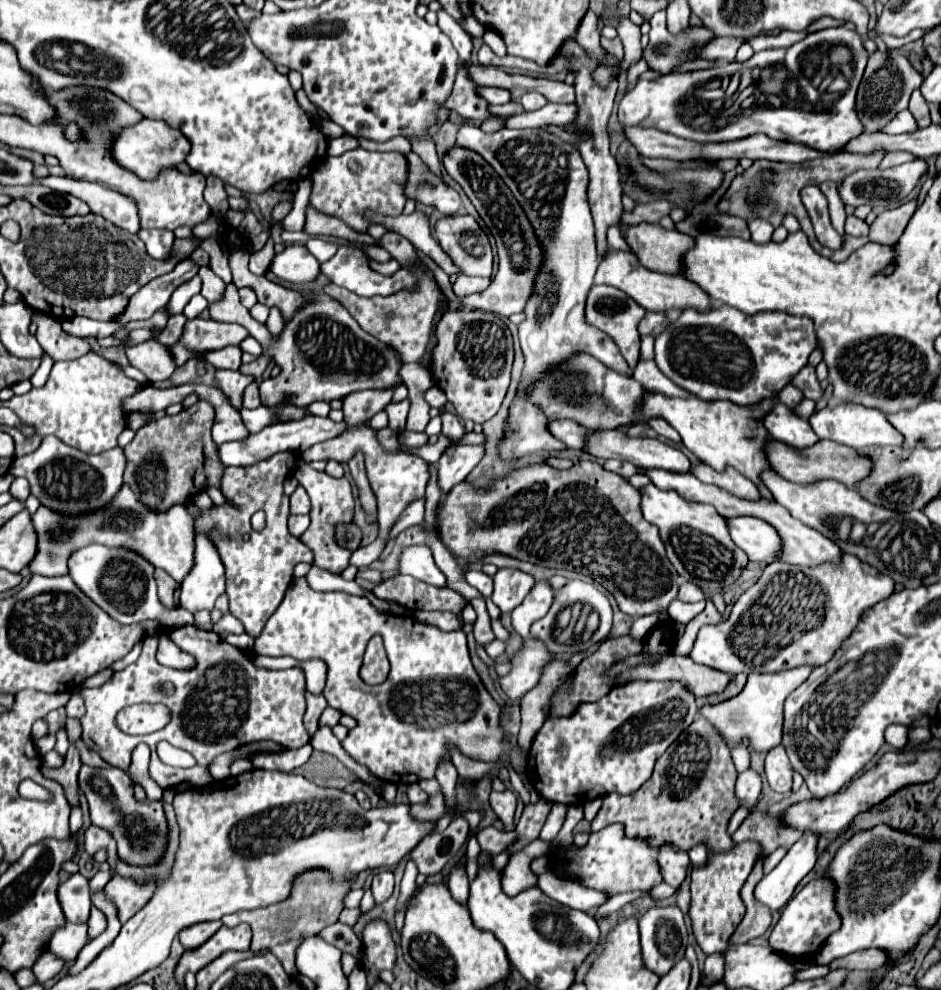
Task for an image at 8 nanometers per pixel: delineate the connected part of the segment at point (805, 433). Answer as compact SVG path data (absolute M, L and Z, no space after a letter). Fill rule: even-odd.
M775 404L765 416L763 416L763 426L765 430L775 438L781 440L789 446L813 446L817 442L817 434L809 430L809 422L789 410L785 404Z

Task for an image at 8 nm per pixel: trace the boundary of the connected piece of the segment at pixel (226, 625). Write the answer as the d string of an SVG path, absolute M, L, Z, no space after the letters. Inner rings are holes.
M225 614L225 616L221 616L221 620L215 624L215 628L213 628L217 634L221 634L221 632L231 632L231 634L241 634L243 632L243 624L235 618L235 616L231 616L231 614Z

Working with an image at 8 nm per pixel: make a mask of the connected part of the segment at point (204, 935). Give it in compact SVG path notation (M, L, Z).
M205 922L205 924L197 924L197 926L189 926L181 932L179 942L183 944L185 950L195 950L201 944L205 944L217 930L221 928L221 922Z

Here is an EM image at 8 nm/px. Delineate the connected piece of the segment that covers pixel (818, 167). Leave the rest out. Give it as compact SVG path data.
M885 150L871 152L871 154L835 154L831 158L815 158L815 160L807 160L807 162L801 162L801 164L783 164L783 162L779 164L779 162L757 160L749 170L745 170L745 174L735 176L735 180L731 182L731 188L727 190L727 194L723 196L723 200L719 204L719 210L725 212L725 214L737 214L739 218L745 218L745 220L751 220L751 218L771 220L773 218L773 226L775 228L781 226L781 220L783 220L785 214L793 214L799 220L803 232L809 238L809 244L813 246L813 250L817 254L821 254L821 256L825 256L825 258L829 258L833 262L847 260L853 250L857 250L861 244L867 242L867 238L847 236L843 248L839 248L839 250L831 250L831 248L821 246L817 242L815 234L813 234L813 228L811 228L811 222L809 222L809 214L807 214L805 206L801 204L799 192L801 192L801 188L805 188L809 184L819 184L823 180L837 182L837 178L843 178L845 174L851 174L853 170L877 168L885 154L887 154Z

